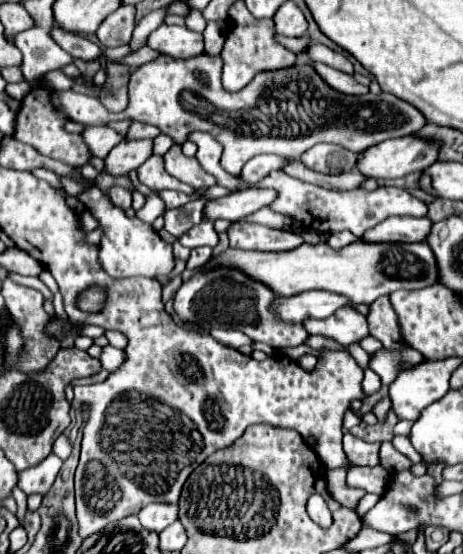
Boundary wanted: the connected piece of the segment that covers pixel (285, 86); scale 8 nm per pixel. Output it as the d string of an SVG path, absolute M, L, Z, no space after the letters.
M160 55L156 61L150 61L136 69L130 76L128 85L128 106L121 113L106 113L100 111L100 105L96 105L96 97L80 95L80 93L66 93L66 91L54 91L52 93L52 105L68 115L72 121L84 123L84 125L106 125L108 121L132 120L158 127L164 135L172 137L174 143L182 145L188 141L188 135L194 131L206 131L212 133L214 139L224 147L222 155L222 167L230 175L240 175L242 167L248 159L262 153L274 153L284 159L300 159L304 151L318 143L334 143L340 147L346 147L352 153L362 153L364 149L392 139L392 137L404 137L414 131L418 131L426 119L424 115L412 107L410 103L382 93L382 95L344 95L332 89L318 71L304 59L298 57L298 63L294 67L288 67L286 71L264 71L262 75L256 75L242 91L230 93L222 87L222 57L220 55L196 55L190 59L174 59L170 55Z

